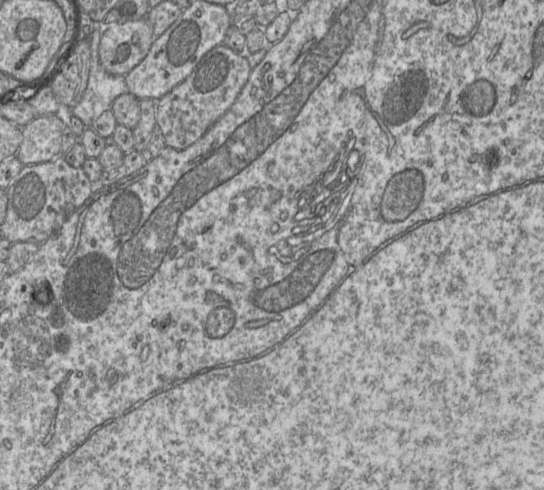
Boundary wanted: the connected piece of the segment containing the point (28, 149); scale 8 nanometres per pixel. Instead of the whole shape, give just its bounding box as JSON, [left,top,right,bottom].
[16,114,64,165]

